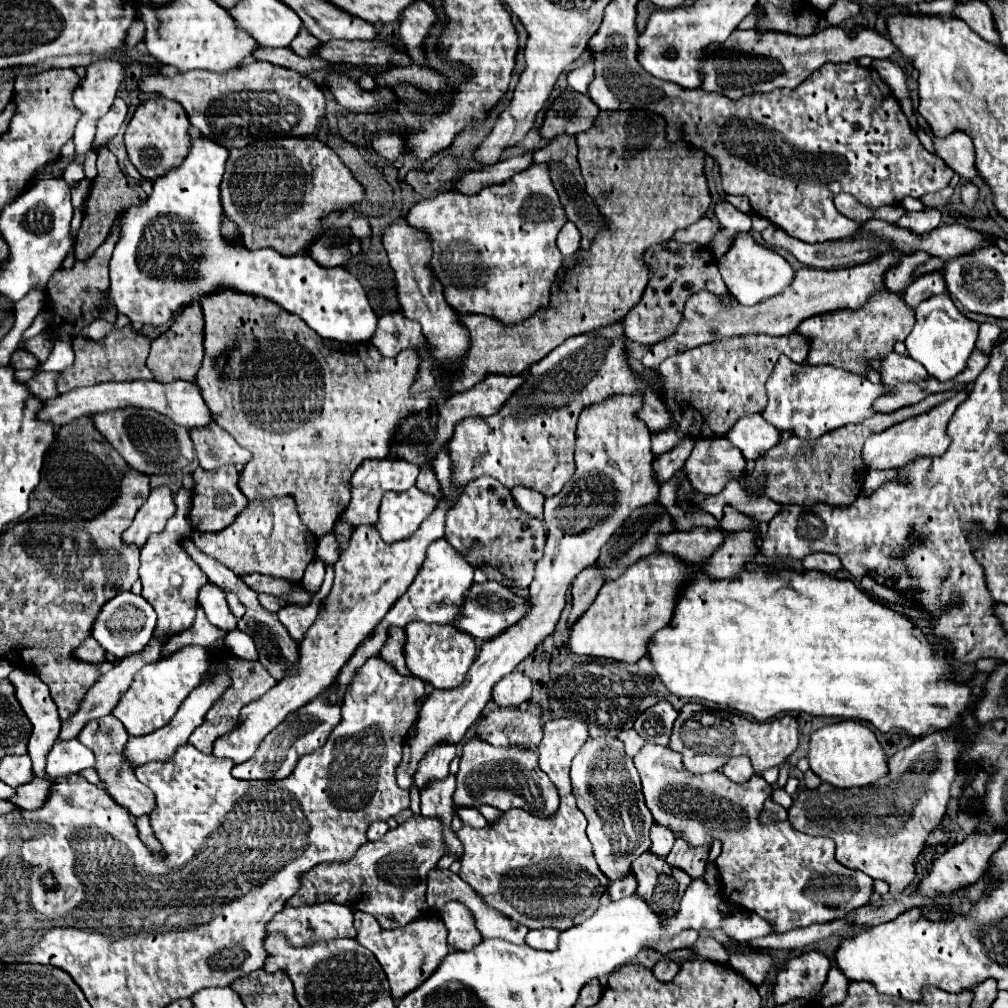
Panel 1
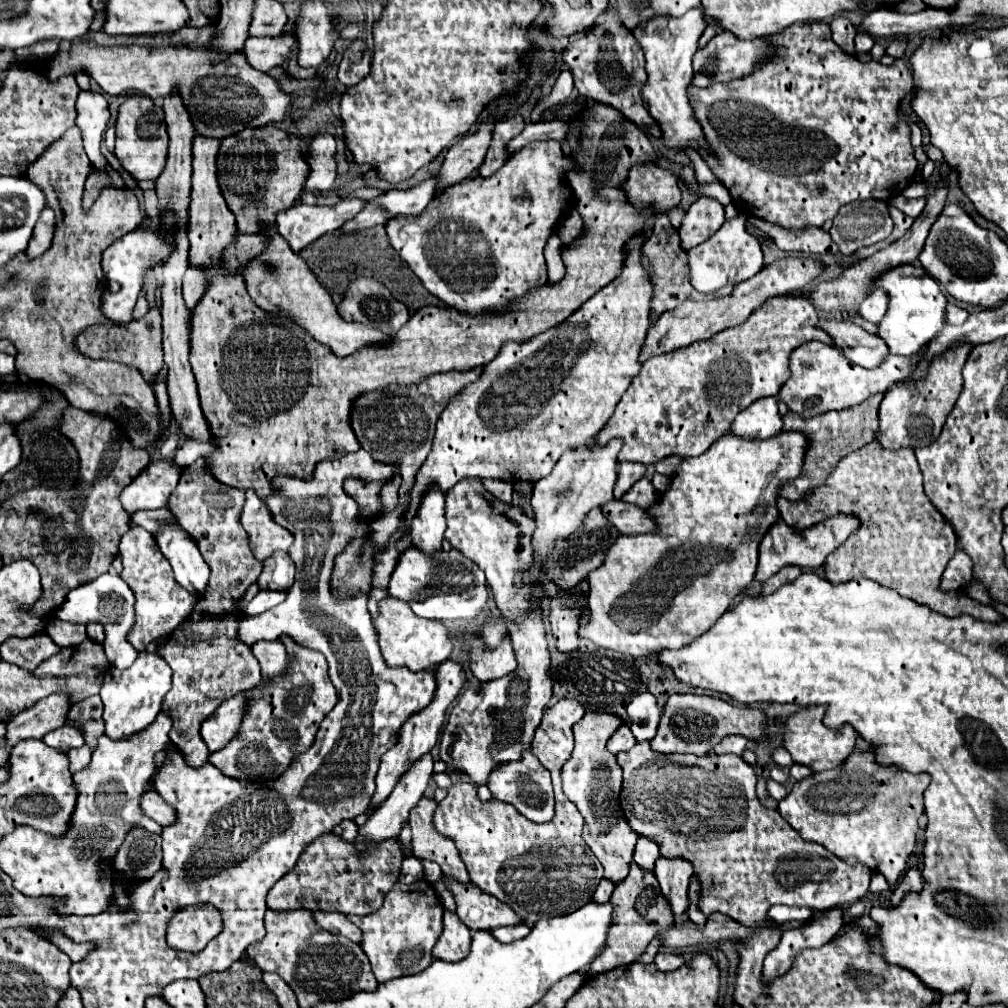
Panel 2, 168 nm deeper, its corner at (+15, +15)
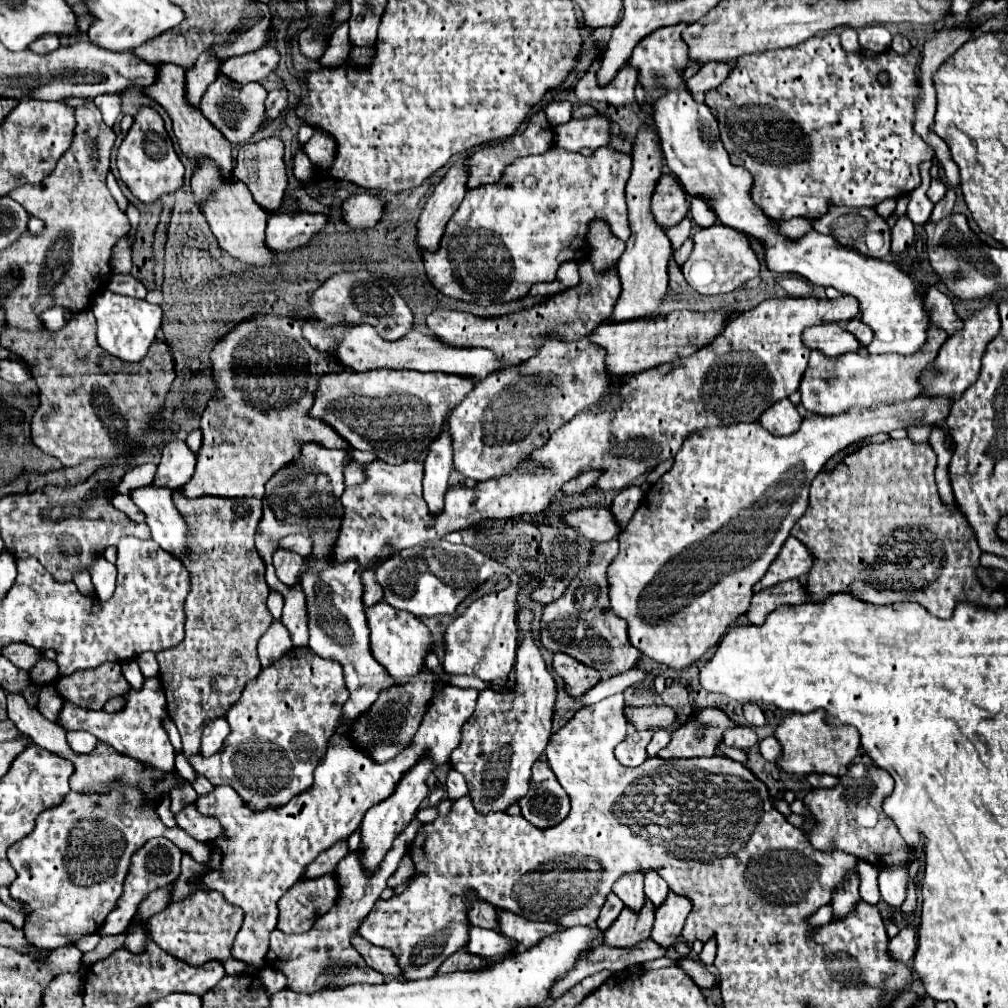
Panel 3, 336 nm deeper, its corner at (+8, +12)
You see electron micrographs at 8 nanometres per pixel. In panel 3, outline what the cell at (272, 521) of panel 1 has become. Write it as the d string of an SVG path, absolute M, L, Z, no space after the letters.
M295 534L295 536L285 536L279 544L281 548L287 548L291 552L297 552L299 556L309 556L311 554L311 538L303 536L303 534Z

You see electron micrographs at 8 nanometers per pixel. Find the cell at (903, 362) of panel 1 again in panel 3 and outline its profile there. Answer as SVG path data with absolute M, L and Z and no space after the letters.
M819 324L805 328L801 340L809 350L819 350L829 358L837 358L847 352L861 352L861 344L837 324Z

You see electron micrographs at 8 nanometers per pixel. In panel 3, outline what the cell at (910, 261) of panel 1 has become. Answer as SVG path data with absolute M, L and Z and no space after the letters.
M901 216L897 220L897 224L893 226L893 246L891 252L905 252L915 240L915 226L911 224L911 220L907 216Z

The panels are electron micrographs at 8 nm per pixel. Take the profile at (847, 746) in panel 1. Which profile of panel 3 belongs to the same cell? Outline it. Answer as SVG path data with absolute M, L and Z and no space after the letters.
M813 710L809 714L789 714L777 728L775 738L779 740L783 754L775 762L783 772L807 776L807 774L833 774L837 776L843 766L849 766L859 750L859 732L849 724L829 726L823 720L823 710Z

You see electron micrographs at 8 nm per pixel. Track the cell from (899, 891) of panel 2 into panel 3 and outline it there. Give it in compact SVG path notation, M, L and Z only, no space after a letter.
M905 926L905 930L901 930L895 938L889 940L887 946L887 954L893 960L899 962L909 962L915 956L915 948L917 948L917 940L915 940L915 928L913 926Z

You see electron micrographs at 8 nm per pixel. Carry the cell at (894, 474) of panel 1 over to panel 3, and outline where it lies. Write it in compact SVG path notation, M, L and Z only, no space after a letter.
M901 438L901 440L885 440L885 442L877 442L877 444L867 444L859 452L845 456L833 472L819 472L810 486L807 514L801 520L797 520L797 524L791 530L791 536L795 536L799 542L803 542L809 550L809 528L853 528L853 530L839 530L839 532L827 532L825 530L823 534L817 534L815 540L811 536L813 566L811 566L811 570L807 574L807 582L805 582L805 588L807 588L811 602L823 602L823 600L827 600L827 596L847 592L851 596L857 596L863 602L871 602L877 606L893 604L893 602L917 602L917 604L923 604L933 616L949 618L953 614L955 604L961 600L979 602L979 604L985 604L991 608L995 608L993 604L997 602L999 596L1003 596L1003 600L1005 600L1005 590L1001 590L1001 584L993 578L991 570L985 570L985 568L981 570L981 564L979 564L981 548L975 540L973 528L967 524L967 518L959 510L949 510L947 504L941 500L937 484L935 484L935 464L937 464L937 456L929 444L917 444L911 438Z

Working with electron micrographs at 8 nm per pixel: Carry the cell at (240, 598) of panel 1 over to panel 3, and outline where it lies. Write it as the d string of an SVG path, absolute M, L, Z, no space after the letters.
M117 494L117 496L113 496L113 504L115 504L115 508L119 508L121 512L125 512L133 522L145 522L145 518L143 518L143 512L139 512L139 508L133 504L133 500L127 496L127 494Z

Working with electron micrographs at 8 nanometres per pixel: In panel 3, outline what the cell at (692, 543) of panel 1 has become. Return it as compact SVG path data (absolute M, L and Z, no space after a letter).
M577 508L561 514L561 522L591 542L607 542L621 534L609 508Z

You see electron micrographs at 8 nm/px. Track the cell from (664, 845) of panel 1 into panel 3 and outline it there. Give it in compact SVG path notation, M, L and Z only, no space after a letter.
M649 872L645 876L645 896L655 908L659 908L663 904L663 900L667 900L667 892L669 892L669 888L661 876L657 876L655 872Z

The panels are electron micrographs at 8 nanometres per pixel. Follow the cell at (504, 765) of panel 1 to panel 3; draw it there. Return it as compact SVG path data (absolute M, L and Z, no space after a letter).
M537 760L531 772L531 794L519 800L523 818L537 828L561 824L571 808L567 792L561 788L547 762Z

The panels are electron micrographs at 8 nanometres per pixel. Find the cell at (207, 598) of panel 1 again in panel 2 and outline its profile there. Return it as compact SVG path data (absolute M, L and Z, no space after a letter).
M162 527L156 533L156 541L164 557L170 561L176 581L196 599L204 597L204 593L208 591L210 569L202 559L196 543L190 541L188 533L176 527Z

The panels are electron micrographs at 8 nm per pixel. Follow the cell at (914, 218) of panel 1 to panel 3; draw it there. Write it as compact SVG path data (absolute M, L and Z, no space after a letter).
M925 162L921 166L921 185L913 194L909 194L909 206L907 206L907 216L913 220L913 224L927 224L931 212L933 212L933 206L927 206L927 190L930 186L931 176L929 174L929 168L931 168L931 162Z

